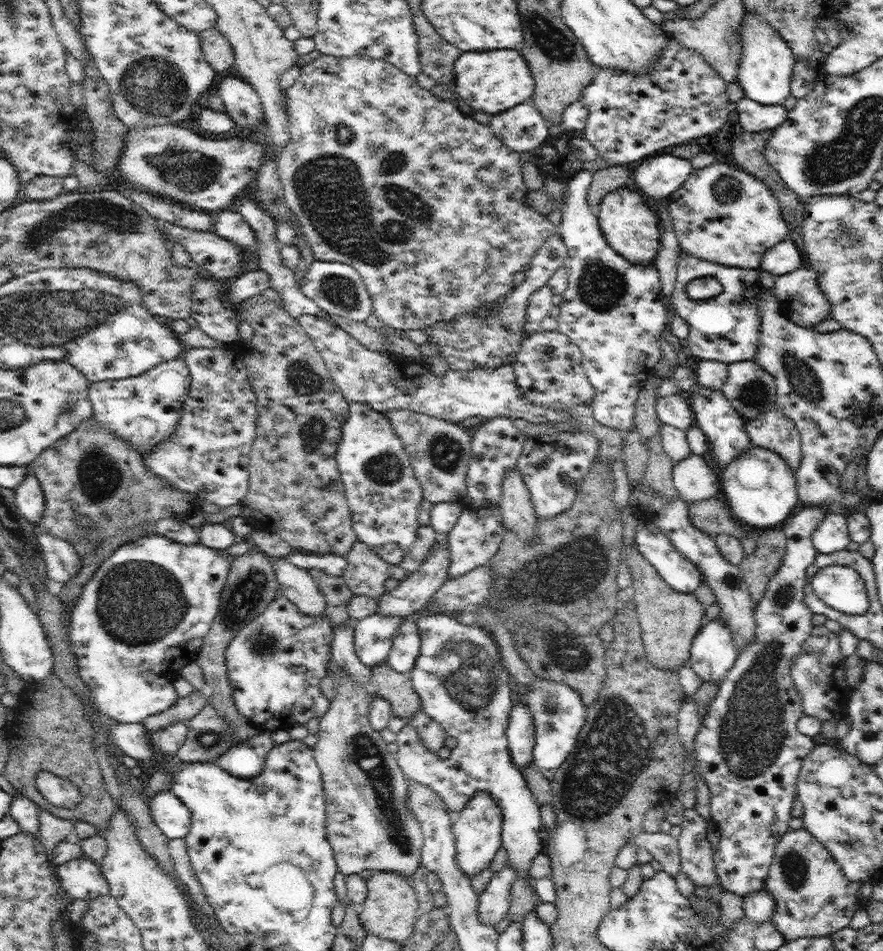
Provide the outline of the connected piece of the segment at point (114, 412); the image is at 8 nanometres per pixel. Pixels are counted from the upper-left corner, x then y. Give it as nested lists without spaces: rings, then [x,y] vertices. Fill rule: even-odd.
[[[176,358],[161,362],[142,375],[132,378],[92,382],[89,384],[88,398],[96,421],[102,427],[114,431],[122,441],[128,441],[144,456],[154,449],[154,445],[170,439],[176,431],[190,384],[186,363],[181,358]]]

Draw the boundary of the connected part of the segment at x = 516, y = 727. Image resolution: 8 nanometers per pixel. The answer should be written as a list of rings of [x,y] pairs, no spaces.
[[[519,702],[512,707],[505,733],[514,765],[520,770],[533,763],[535,746],[534,718],[526,703]]]

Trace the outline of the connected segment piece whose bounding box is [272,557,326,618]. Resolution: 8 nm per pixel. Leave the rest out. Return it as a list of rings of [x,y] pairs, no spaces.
[[[286,558],[273,559],[274,572],[280,590],[306,616],[325,616],[326,603],[316,581],[306,570],[288,562]]]

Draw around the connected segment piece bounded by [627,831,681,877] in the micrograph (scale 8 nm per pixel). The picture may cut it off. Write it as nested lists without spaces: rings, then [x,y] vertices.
[[[642,831],[638,836],[627,838],[627,842],[646,849],[656,861],[660,862],[662,871],[672,875],[672,877],[675,877],[676,873],[681,871],[677,839],[672,837],[670,833]]]

